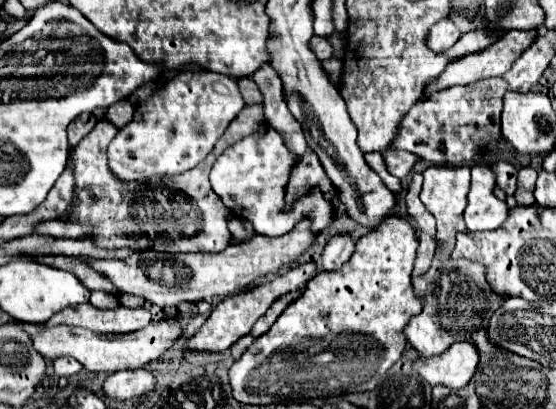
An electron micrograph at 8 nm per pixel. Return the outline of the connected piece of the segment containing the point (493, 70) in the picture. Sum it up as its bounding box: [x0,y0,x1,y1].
[429,31,537,91]

